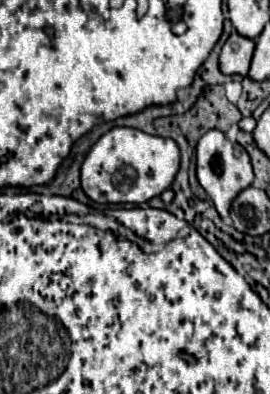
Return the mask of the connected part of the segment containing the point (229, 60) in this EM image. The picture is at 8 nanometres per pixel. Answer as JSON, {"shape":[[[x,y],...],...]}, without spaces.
{"shape":[[[232,31],[220,53],[220,71],[224,75],[246,75],[250,69],[252,51],[254,41],[240,37],[236,31]]]}

